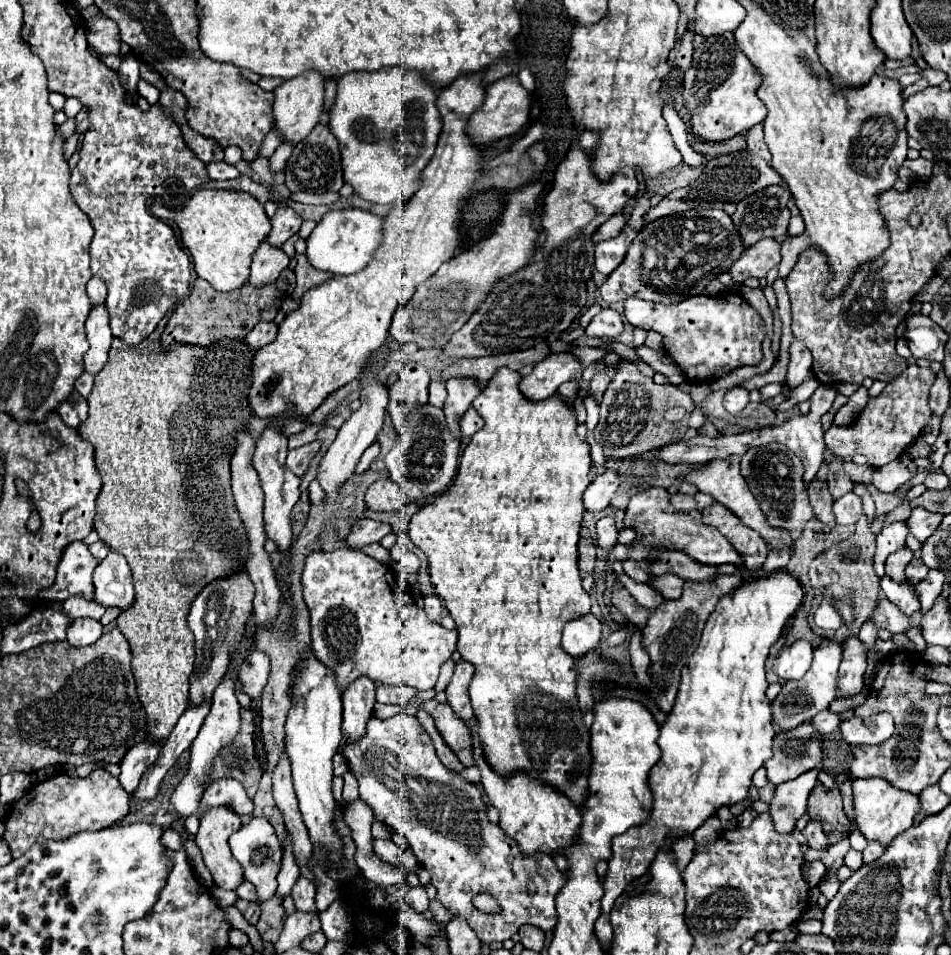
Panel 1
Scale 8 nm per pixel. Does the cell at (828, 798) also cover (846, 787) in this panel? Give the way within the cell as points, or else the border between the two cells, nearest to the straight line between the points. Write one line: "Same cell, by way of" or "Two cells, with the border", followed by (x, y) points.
Two cells, with the border (839, 790), (843, 797), (843, 808), (849, 820)

